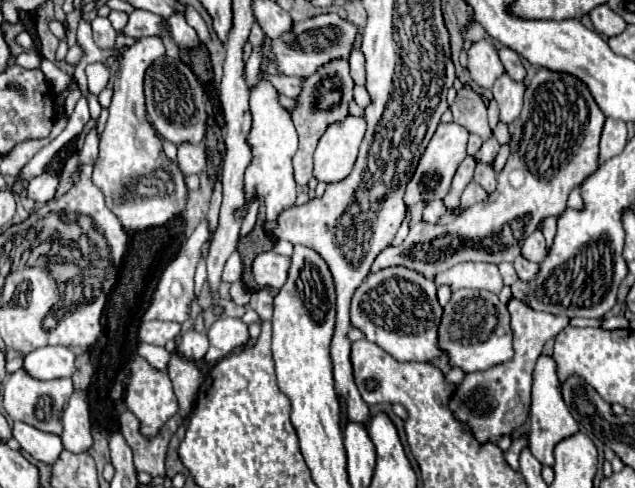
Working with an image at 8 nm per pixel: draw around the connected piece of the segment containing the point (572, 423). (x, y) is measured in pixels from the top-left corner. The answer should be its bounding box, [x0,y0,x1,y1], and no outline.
[530,356,578,466]

